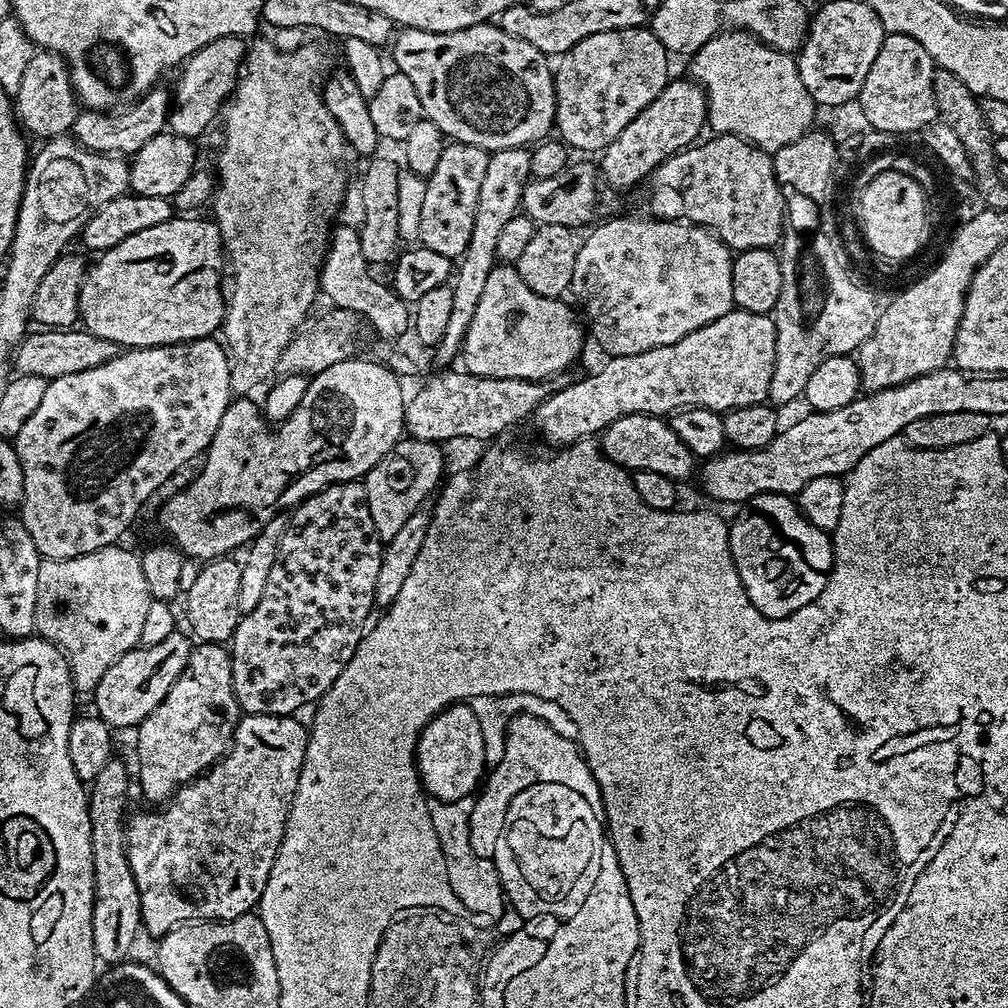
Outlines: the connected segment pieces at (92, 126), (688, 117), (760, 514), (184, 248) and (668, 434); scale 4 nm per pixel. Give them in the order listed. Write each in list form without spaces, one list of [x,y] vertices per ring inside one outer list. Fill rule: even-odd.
[[[153,86],[131,106],[125,107],[121,116],[112,116],[108,110],[80,110],[72,124],[71,135],[86,148],[95,152],[113,154],[135,154],[143,144],[150,142],[160,132],[165,131],[170,120],[170,92],[161,86]]]
[[[671,79],[659,92],[658,98],[603,149],[598,163],[601,179],[616,182],[620,188],[630,188],[642,178],[647,179],[664,160],[684,151],[699,139],[698,134],[707,123],[707,114],[707,96],[695,81]]]
[[[782,494],[750,498],[730,520],[728,548],[750,602],[766,618],[786,618],[814,602],[832,572],[832,537],[800,513],[795,499]]]
[[[173,218],[161,225],[151,226],[149,229],[139,230],[124,239],[118,239],[117,245],[105,251],[96,265],[87,269],[84,282],[80,286],[80,314],[79,319],[84,320],[83,327],[98,338],[108,339],[110,342],[123,346],[125,349],[158,348],[161,346],[180,346],[185,342],[203,340],[211,337],[212,332],[221,327],[226,311],[226,292],[220,289],[220,283],[226,280],[226,245],[220,229],[211,219],[208,220],[180,220]]]
[[[645,412],[626,414],[614,421],[613,424],[608,425],[603,432],[599,433],[598,448],[605,458],[613,460],[618,467],[632,472],[640,472],[644,468],[646,470],[658,470],[658,474],[666,474],[671,480],[677,482],[683,482],[691,472],[692,475],[694,472],[692,451],[680,441],[678,434],[674,434],[671,423],[659,416],[648,416]]]

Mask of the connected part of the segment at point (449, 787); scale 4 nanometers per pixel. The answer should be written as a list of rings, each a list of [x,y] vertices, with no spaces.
[[[468,702],[449,704],[443,712],[433,716],[431,722],[420,732],[416,742],[416,773],[422,777],[436,796],[452,799],[468,791],[474,776],[470,776],[472,762],[478,762],[478,744],[486,744],[486,734],[480,729],[481,717]]]

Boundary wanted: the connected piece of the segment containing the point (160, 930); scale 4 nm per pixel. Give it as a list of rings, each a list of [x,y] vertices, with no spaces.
[[[247,714],[239,717],[236,731],[224,753],[207,772],[199,775],[194,780],[180,785],[172,793],[170,799],[163,805],[161,812],[136,812],[127,817],[124,829],[124,853],[128,865],[134,876],[140,899],[140,922],[143,931],[149,932],[153,938],[165,936],[173,928],[179,928],[193,922],[219,922],[233,920],[239,916],[249,915],[257,907],[262,890],[266,890],[266,882],[270,878],[270,870],[274,866],[274,858],[280,849],[284,837],[284,827],[288,821],[288,809],[292,806],[292,799],[296,796],[296,787],[300,771],[304,765],[304,755],[308,749],[309,729],[304,728],[296,721],[295,715],[291,716],[250,716]]]

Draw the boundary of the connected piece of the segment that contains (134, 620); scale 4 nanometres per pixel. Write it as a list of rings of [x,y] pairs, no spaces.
[[[120,547],[99,548],[78,558],[44,560],[42,564],[42,583],[38,586],[36,603],[36,632],[68,657],[72,687],[77,693],[95,693],[102,674],[106,674],[122,654],[140,644],[146,610],[150,610],[153,602],[146,586],[146,574],[142,574],[140,556]]]

